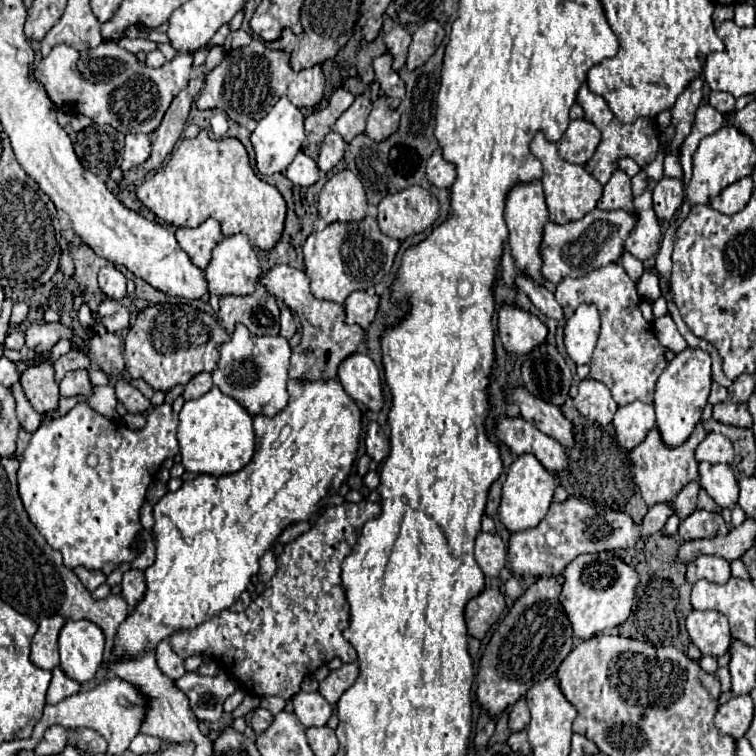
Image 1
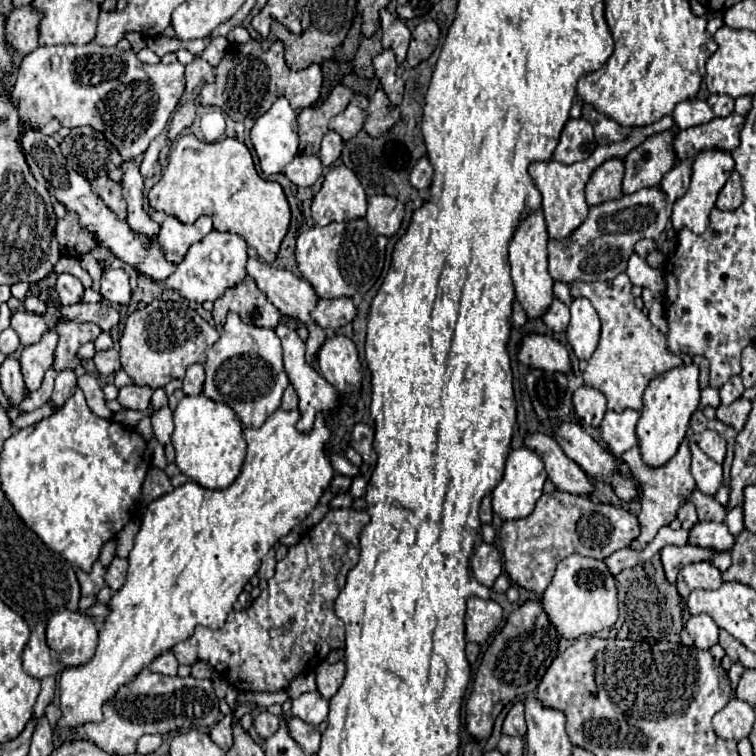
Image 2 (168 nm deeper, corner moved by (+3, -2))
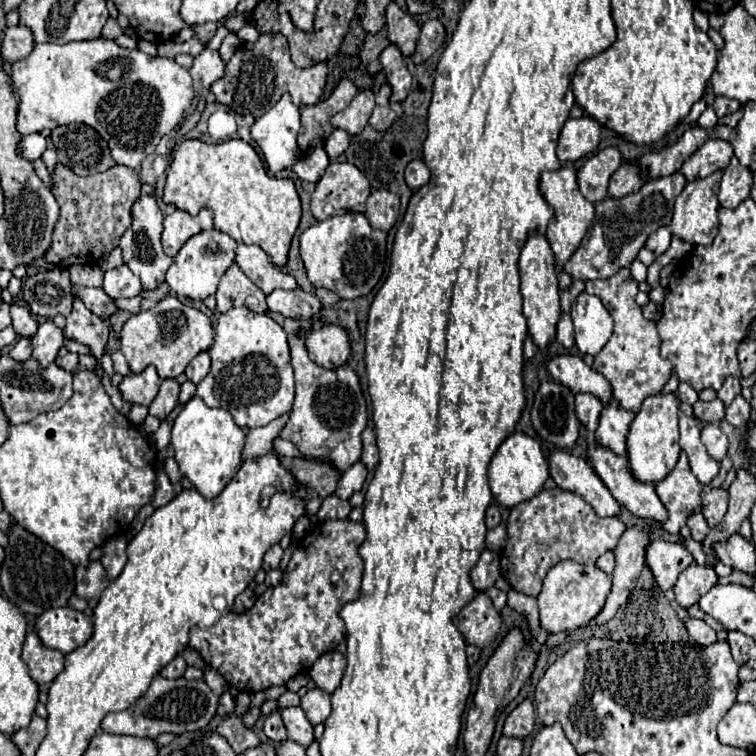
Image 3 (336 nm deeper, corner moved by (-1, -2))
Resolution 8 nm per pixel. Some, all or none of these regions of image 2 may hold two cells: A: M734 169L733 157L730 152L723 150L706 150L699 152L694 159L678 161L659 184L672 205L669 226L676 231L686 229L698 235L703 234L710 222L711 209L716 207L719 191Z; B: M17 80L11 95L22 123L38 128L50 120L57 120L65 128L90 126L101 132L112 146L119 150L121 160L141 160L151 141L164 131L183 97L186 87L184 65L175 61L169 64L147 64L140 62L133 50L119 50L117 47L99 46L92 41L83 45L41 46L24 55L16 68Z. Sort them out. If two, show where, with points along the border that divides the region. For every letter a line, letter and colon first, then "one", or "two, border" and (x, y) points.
A: two, border (694, 159), (688, 187), (683, 195), (672, 205)
B: one

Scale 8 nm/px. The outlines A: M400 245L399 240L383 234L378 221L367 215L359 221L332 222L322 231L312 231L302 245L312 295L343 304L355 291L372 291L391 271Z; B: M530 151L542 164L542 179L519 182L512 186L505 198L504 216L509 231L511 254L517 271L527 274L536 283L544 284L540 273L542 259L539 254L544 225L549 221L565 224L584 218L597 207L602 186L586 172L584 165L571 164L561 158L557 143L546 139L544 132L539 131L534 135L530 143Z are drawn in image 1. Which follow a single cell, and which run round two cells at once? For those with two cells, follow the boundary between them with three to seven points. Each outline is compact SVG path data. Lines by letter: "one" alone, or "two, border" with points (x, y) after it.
A: one
B: two, border (541, 179), (540, 183), (549, 220)

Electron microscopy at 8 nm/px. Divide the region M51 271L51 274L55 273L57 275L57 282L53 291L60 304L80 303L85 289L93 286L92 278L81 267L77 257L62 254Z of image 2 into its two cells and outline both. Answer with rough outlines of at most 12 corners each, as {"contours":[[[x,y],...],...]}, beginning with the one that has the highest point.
{"contours":[[[62,254],[51,274],[72,274],[83,288],[92,288],[93,281],[77,257]],[[57,276],[53,291],[60,304],[81,302],[85,288],[76,276]]]}

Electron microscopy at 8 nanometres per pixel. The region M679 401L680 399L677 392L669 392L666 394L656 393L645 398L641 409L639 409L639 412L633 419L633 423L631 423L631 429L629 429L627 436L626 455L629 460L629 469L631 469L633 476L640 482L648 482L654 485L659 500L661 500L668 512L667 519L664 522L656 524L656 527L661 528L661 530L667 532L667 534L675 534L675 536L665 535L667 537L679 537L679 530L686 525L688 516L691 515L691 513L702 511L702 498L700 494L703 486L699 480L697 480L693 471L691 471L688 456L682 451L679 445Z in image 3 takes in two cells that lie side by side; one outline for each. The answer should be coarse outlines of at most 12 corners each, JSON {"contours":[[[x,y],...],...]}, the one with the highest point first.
{"contours":[[[679,395],[645,398],[627,436],[629,469],[655,484],[675,468]],[[680,452],[675,468],[655,483],[668,512],[656,524],[679,537],[691,513],[702,511],[703,486]]]}

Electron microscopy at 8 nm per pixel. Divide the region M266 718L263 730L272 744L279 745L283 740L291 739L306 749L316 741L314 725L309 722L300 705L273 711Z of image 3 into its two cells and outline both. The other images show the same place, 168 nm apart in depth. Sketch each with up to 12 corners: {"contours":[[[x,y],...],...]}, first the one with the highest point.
{"contours":[[[300,705],[277,711],[288,739],[305,749],[316,741]],[[279,711],[264,722],[264,734],[272,744],[288,739]]]}

